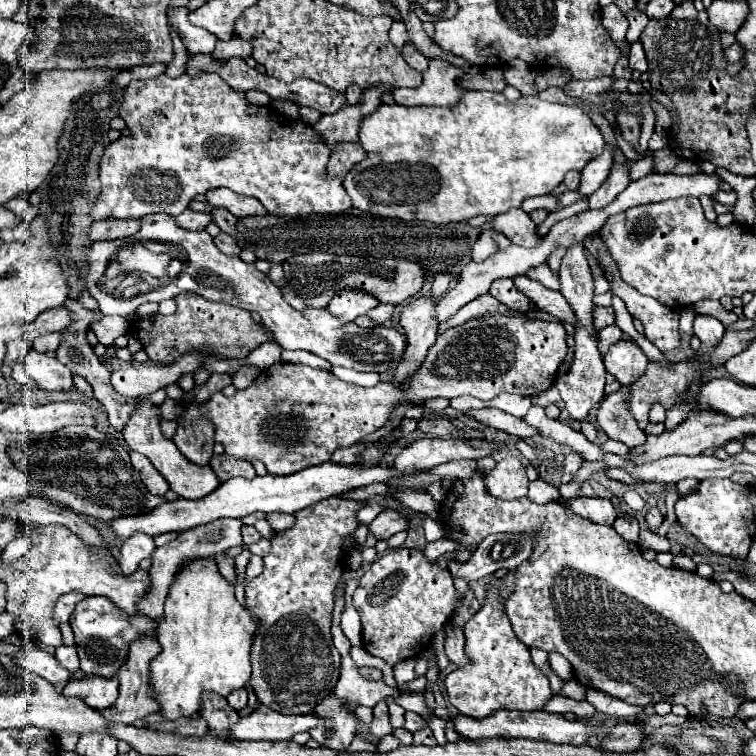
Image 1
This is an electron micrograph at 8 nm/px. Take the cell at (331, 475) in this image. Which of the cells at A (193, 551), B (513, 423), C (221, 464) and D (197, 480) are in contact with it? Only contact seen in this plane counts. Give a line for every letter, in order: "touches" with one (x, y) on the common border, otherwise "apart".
A: touches (209, 522)
B: apart
C: touches (239, 476)
D: touches (199, 498)

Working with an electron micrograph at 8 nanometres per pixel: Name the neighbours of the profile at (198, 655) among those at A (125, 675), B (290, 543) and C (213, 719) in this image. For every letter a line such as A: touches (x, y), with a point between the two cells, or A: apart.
A: touches (150, 674)
B: touches (250, 663)
C: touches (208, 692)

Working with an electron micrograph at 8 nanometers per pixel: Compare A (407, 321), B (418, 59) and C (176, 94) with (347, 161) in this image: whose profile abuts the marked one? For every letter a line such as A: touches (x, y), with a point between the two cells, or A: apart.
A: apart
B: apart
C: touches (327, 169)

